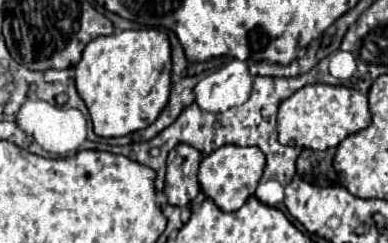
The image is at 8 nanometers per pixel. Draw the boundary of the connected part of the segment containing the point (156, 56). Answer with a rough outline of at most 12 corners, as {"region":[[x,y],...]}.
{"region":[[123,30],[87,44],[75,84],[97,136],[157,120],[169,36]]}

